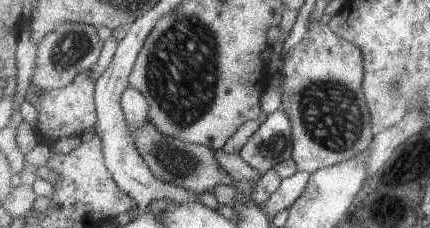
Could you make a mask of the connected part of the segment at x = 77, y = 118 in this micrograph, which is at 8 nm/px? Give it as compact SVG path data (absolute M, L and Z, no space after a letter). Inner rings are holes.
M91 70L80 72L65 88L42 90L31 86L26 100L39 109L39 118L35 124L43 136L58 141L60 138L83 134L84 130L96 130L96 80L91 78ZM39 94L39 96L36 96Z

